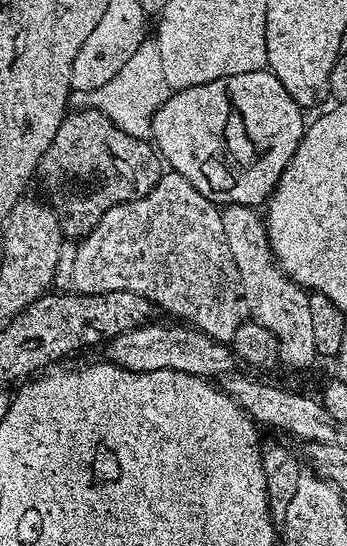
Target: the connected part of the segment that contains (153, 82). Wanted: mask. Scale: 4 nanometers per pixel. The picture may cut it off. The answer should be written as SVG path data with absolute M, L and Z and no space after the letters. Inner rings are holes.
M148 37L144 43L138 45L137 52L126 62L116 78L108 84L91 92L91 106L101 111L111 123L117 123L123 131L130 133L139 139L148 139L152 133L152 118L158 108L165 103L169 97L170 88L166 81L166 73L162 69L162 53L158 49L155 38Z

